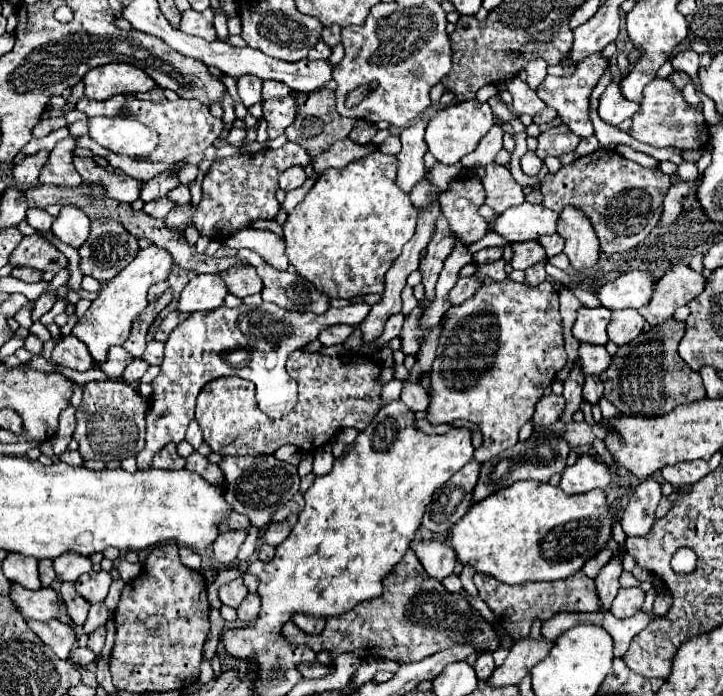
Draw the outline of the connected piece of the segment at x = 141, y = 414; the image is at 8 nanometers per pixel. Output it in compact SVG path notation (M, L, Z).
M91 381L83 389L83 401L77 407L77 429L73 439L79 443L79 453L85 461L113 461L113 459L127 459L139 453L145 445L145 409L147 401L129 385L115 383L115 381Z

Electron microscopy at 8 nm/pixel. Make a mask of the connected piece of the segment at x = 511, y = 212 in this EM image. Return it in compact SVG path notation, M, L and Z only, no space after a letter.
M525 201L497 215L497 219L489 223L489 231L499 233L509 243L533 241L539 239L541 235L555 233L557 217L559 215L547 209L545 205L531 205Z

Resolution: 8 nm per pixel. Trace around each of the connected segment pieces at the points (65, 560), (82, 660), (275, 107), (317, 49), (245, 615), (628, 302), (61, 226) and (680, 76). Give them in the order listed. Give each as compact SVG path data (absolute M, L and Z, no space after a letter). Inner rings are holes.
M63 553L53 561L53 567L59 581L75 581L83 573L91 573L93 563L89 557L79 557L79 553Z
M77 647L77 649L73 649L71 651L71 657L69 657L75 665L79 665L79 667L85 667L85 665L89 665L89 663L93 663L97 657L95 657L95 653L93 651L89 651L87 647Z
M293 97L263 101L263 115L267 119L267 135L269 139L275 139L293 123L297 115L297 103Z
M319 41L311 51L309 51L309 59L311 61L317 61L317 59L327 59L331 55L331 47L323 41Z
M249 593L243 603L237 607L237 617L243 623L255 621L255 617L259 617L259 609L261 609L261 599L257 593Z
M631 271L625 273L621 277L617 277L615 281L605 283L599 293L597 299L601 301L603 307L617 311L617 309L639 309L645 307L651 301L651 287L653 287L653 279L647 273L639 273L639 271Z
M65 205L55 217L51 231L63 243L69 243L71 247L79 249L79 245L83 245L83 241L87 241L89 237L89 223L89 217L77 205Z
M673 71L667 79L675 85L675 89L677 89L677 91L682 91L689 82L692 82L690 76L682 71Z

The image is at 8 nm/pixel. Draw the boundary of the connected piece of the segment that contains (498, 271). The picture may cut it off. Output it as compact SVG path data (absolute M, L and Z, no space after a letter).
M501 257L499 261L495 261L495 263L489 263L489 265L481 265L479 269L477 269L477 277L483 281L485 277L491 277L493 281L501 281L501 279L505 279L507 277L507 273L505 273L505 259Z

